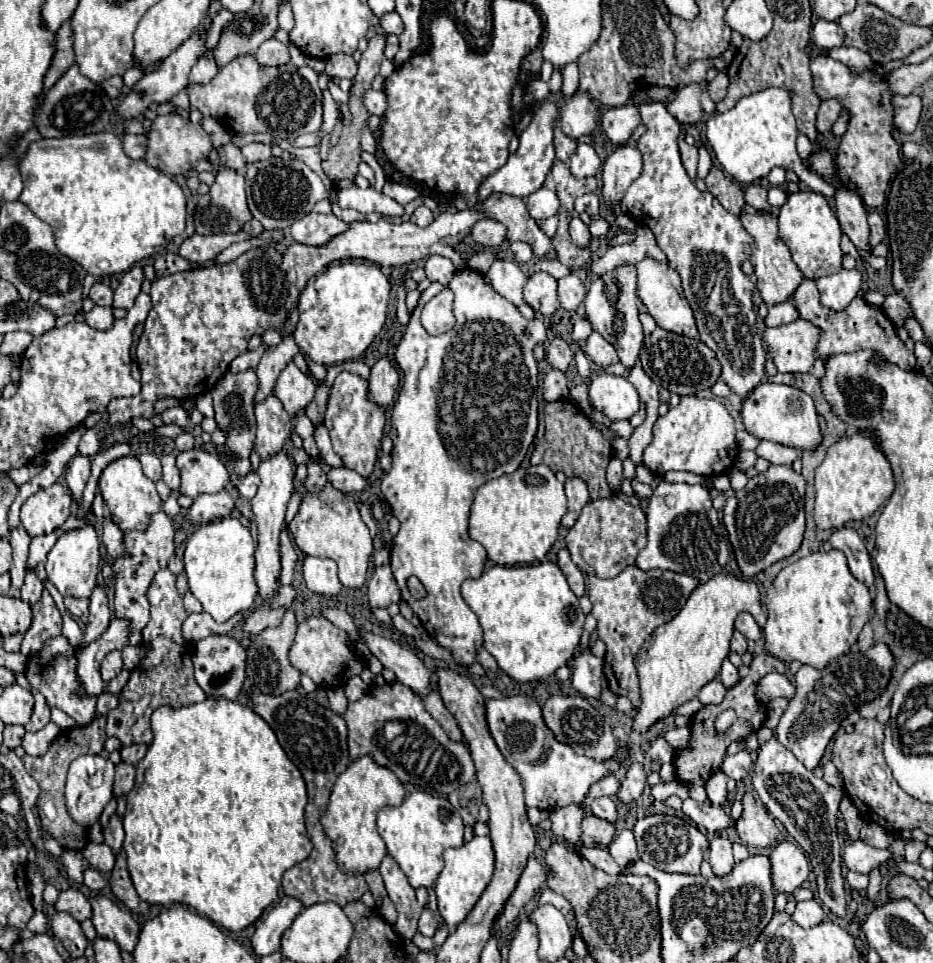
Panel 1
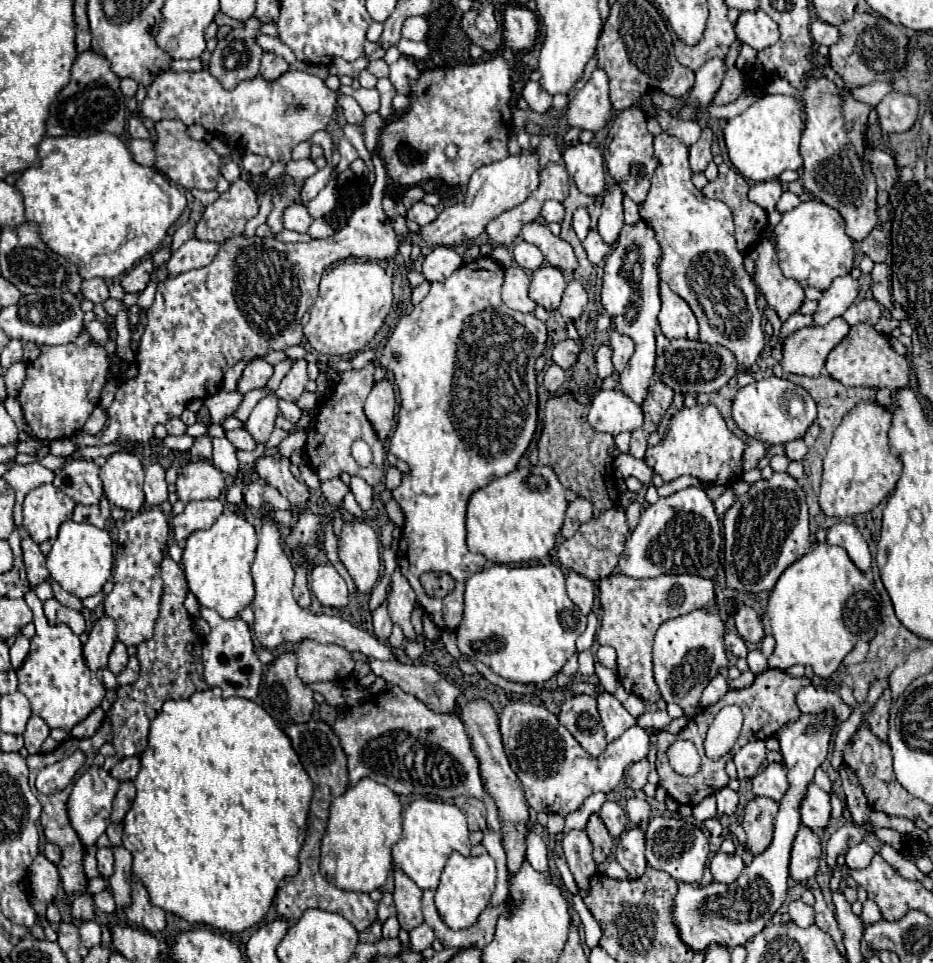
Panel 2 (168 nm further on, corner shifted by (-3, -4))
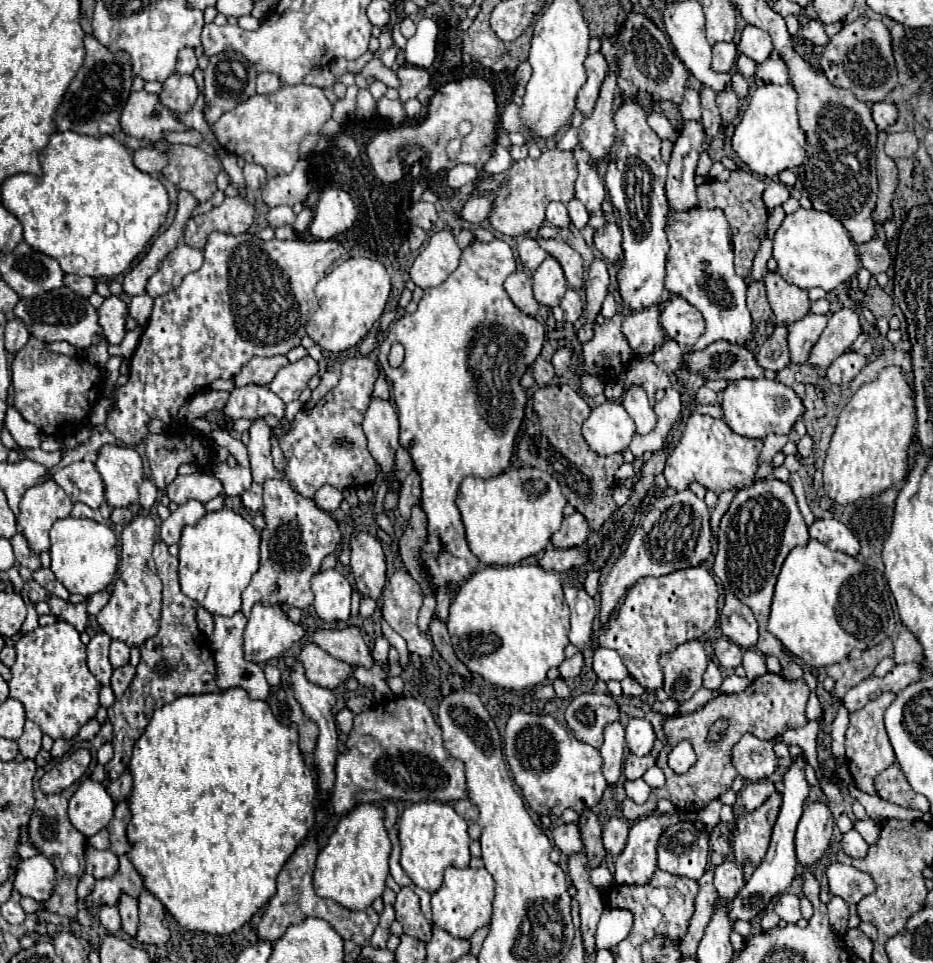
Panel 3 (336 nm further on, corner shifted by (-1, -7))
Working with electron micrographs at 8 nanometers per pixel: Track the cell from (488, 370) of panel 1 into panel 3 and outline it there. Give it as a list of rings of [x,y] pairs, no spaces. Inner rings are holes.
[[[496,238],[490,244],[474,242],[462,252],[460,266],[446,278],[446,282],[436,288],[426,288],[424,298],[418,302],[418,310],[414,314],[404,314],[394,326],[390,326],[388,336],[378,344],[378,362],[386,380],[392,380],[394,386],[400,418],[400,446],[408,448],[414,468],[422,478],[420,506],[428,518],[428,536],[420,548],[420,564],[428,570],[434,590],[452,586],[452,596],[480,564],[466,546],[464,524],[456,508],[458,488],[466,476],[486,480],[502,474],[510,466],[514,440],[526,408],[526,390],[520,386],[520,378],[540,356],[544,344],[542,324],[536,318],[522,314],[502,288],[504,280],[514,270],[516,262],[504,240]],[[394,342],[400,342],[406,348],[406,358],[400,368],[392,370],[386,356]]]

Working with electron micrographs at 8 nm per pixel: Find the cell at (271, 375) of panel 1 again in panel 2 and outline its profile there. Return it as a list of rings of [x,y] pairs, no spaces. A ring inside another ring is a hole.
[[[268,395],[264,397],[256,407],[254,411],[250,413],[244,429],[254,437],[254,441],[260,445],[260,443],[266,443],[272,429],[274,429],[274,419],[278,415],[278,409],[276,409],[276,401],[278,397],[276,395]]]

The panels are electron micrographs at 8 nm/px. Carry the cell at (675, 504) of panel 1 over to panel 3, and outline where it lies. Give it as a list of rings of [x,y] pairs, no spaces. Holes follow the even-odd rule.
[[[692,490],[676,492],[674,496],[658,498],[652,504],[652,510],[646,514],[642,524],[634,530],[628,548],[616,560],[602,584],[602,604],[600,604],[600,622],[604,624],[624,592],[642,576],[664,576],[676,570],[694,568],[708,560],[712,554],[712,530],[710,530],[710,512]]]

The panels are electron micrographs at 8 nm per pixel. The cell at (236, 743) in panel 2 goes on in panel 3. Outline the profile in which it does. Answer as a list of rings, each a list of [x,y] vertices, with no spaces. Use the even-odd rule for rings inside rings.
[[[232,688],[226,692],[216,694],[198,694],[198,696],[180,696],[170,704],[164,704],[158,708],[146,728],[146,732],[140,736],[140,740],[134,746],[134,754],[130,760],[130,774],[134,778],[130,812],[132,820],[128,824],[126,836],[130,842],[130,850],[126,852],[128,860],[134,864],[138,874],[144,880],[146,890],[150,890],[164,906],[166,910],[178,920],[180,926],[188,930],[208,932],[208,934],[230,934],[234,930],[240,930],[258,910],[274,896],[276,892],[276,876],[280,874],[286,860],[294,854],[296,846],[308,836],[308,832],[314,828],[316,820],[316,776],[306,766],[304,756],[298,748],[298,732],[294,726],[282,726],[274,714],[270,712],[268,704],[262,700],[250,700],[248,694],[240,688]]]

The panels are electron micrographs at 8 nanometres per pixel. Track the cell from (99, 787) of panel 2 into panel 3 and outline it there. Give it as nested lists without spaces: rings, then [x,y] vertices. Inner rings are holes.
[[[88,778],[72,794],[68,816],[76,830],[80,830],[86,838],[92,838],[110,824],[114,816],[114,800],[100,782]]]

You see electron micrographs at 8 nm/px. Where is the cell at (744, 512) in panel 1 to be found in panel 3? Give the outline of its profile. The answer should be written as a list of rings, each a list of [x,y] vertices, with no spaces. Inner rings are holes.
[[[768,476],[748,488],[738,490],[734,496],[728,512],[722,516],[720,532],[718,532],[718,552],[714,560],[714,574],[720,578],[726,592],[736,596],[740,602],[750,606],[758,620],[758,644],[756,648],[762,654],[774,654],[780,658],[782,664],[782,676],[786,680],[798,680],[802,678],[802,668],[786,656],[782,650],[782,644],[776,636],[772,636],[766,630],[768,616],[770,616],[770,604],[772,604],[772,592],[776,586],[776,578],[780,574],[782,562],[796,546],[808,544],[808,526],[804,524],[804,518],[798,510],[796,496],[792,488],[774,478]]]

